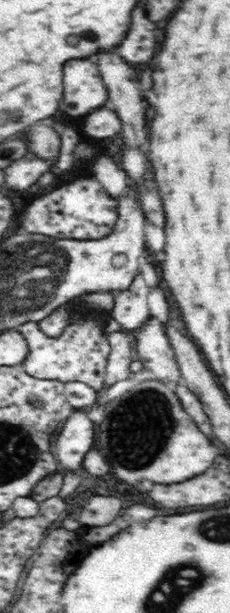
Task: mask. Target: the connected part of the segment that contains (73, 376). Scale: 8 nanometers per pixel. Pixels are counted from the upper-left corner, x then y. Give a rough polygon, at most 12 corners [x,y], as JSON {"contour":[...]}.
{"contour":[[111,314],[75,316],[62,335],[16,329],[34,379],[105,386]]}

